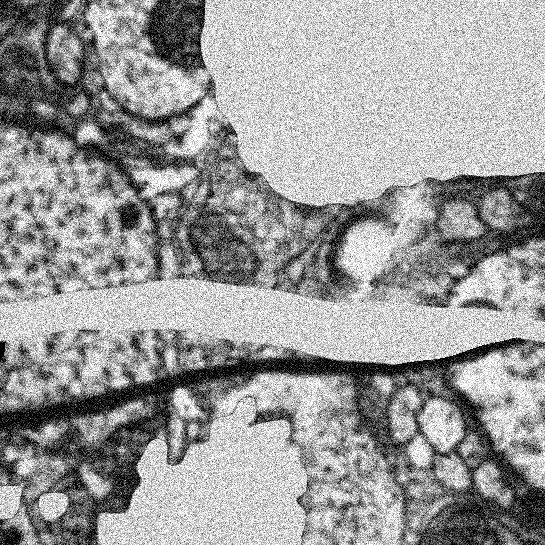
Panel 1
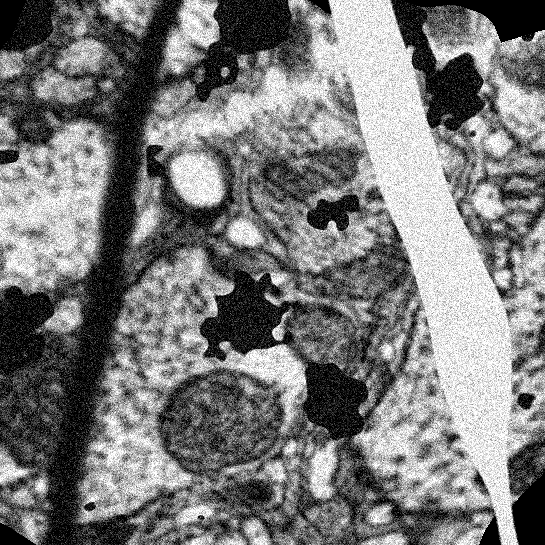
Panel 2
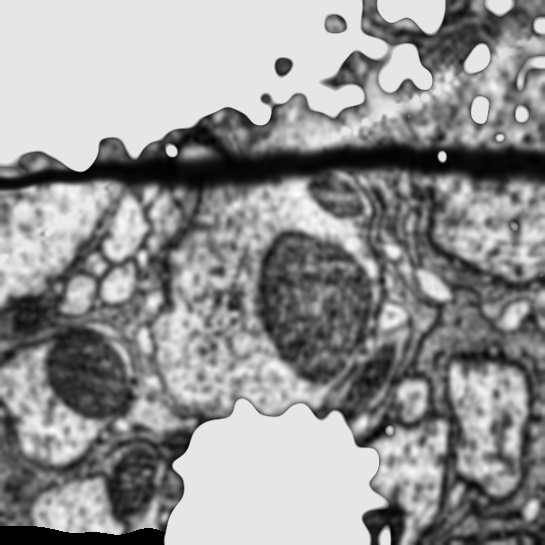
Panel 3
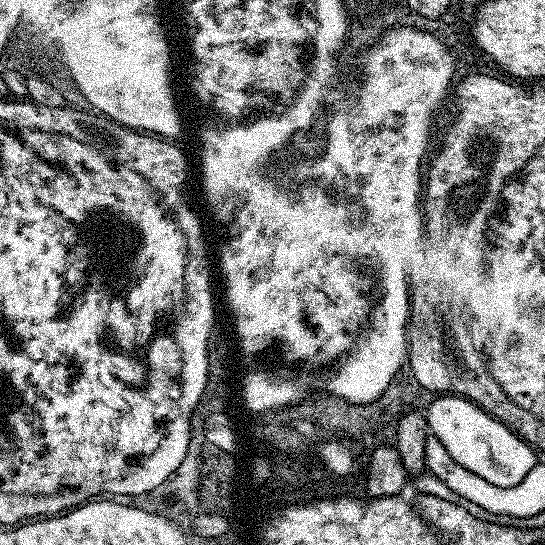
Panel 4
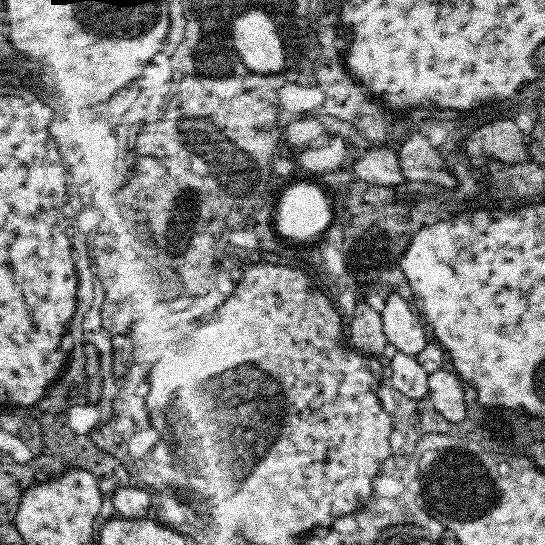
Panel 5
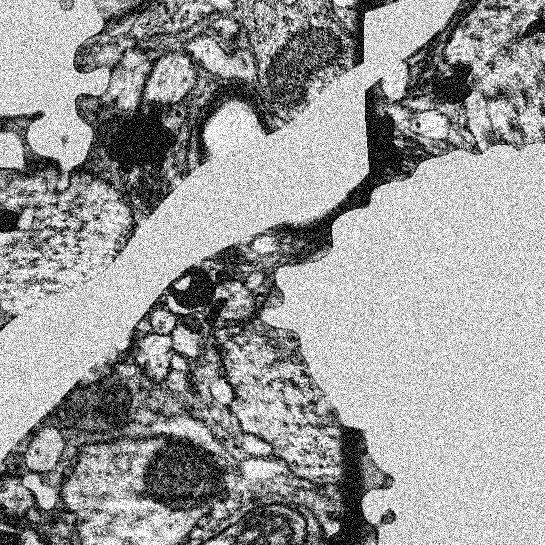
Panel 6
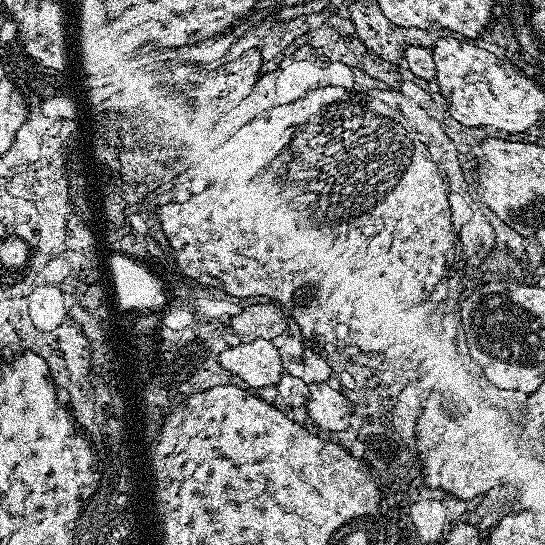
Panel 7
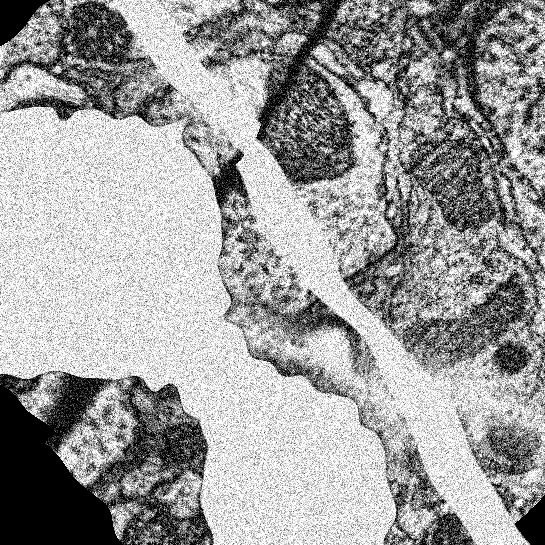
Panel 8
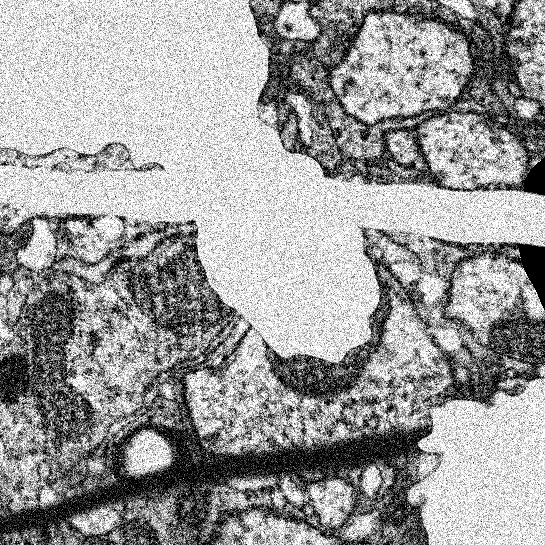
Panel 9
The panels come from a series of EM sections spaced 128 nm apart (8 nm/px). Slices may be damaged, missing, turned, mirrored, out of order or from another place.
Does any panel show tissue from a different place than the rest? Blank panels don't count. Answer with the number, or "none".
4

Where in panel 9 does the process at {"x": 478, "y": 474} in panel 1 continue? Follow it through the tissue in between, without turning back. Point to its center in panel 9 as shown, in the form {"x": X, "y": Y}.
{"x": 335, "y": 501}

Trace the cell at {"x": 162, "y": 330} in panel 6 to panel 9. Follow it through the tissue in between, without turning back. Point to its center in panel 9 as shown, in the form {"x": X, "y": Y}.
{"x": 296, "y": 491}

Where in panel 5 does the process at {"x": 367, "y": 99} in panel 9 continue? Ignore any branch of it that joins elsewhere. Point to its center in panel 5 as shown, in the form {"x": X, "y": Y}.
{"x": 57, "y": 520}

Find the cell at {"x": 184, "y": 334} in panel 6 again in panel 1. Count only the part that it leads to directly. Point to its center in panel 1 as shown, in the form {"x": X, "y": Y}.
{"x": 449, "y": 471}

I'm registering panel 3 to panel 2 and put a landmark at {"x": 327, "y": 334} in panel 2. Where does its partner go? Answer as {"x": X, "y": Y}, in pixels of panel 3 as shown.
{"x": 337, "y": 193}

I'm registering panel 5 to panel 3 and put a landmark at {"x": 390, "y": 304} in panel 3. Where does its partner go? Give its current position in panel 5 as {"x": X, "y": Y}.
{"x": 143, "y": 433}

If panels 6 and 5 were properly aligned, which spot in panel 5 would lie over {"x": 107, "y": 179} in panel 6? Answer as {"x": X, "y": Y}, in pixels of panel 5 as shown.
{"x": 434, "y": 224}

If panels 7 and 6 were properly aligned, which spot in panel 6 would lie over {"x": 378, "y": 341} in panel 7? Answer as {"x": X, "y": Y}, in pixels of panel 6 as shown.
{"x": 231, "y": 399}

